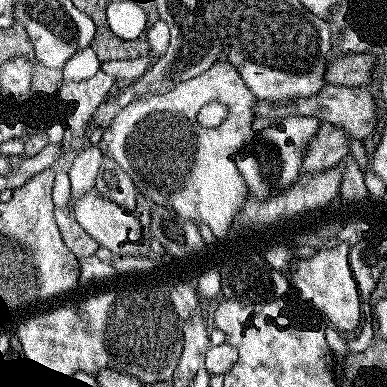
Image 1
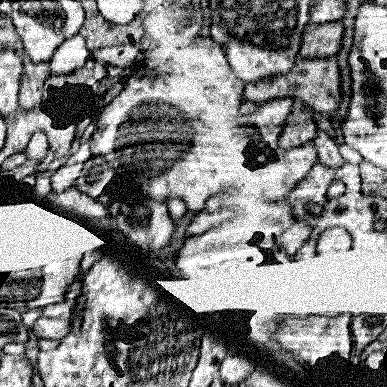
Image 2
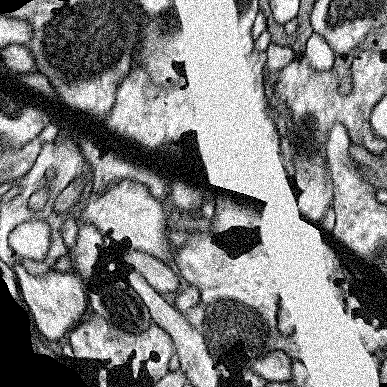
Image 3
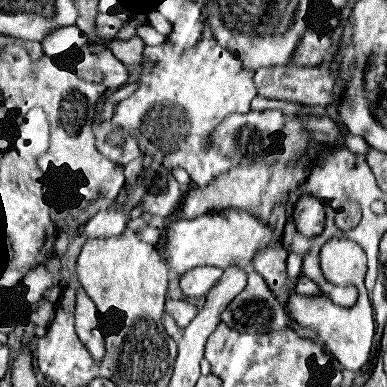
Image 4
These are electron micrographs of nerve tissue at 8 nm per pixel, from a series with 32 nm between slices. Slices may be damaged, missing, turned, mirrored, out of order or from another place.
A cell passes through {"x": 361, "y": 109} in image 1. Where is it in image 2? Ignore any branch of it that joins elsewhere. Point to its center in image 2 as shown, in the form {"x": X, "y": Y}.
{"x": 318, "y": 83}

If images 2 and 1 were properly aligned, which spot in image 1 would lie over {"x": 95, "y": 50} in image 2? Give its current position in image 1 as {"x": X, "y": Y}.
{"x": 105, "y": 62}

